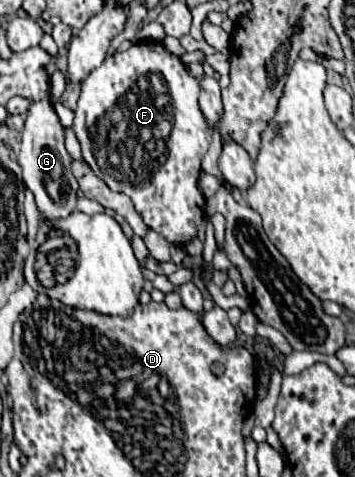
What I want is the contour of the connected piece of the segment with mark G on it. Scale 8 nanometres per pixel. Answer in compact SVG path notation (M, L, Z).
M47 100L33 102L25 118L19 164L23 168L25 186L33 192L39 216L43 220L67 218L75 210L79 184L75 182L75 176L71 174L71 162L73 158L65 150L65 134L63 134L63 128L59 124L55 110L51 108Z

